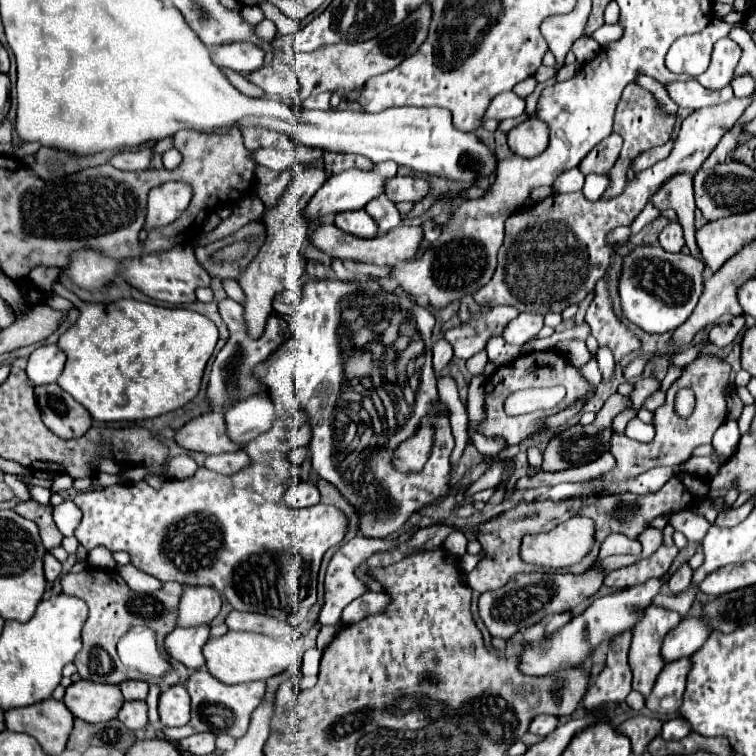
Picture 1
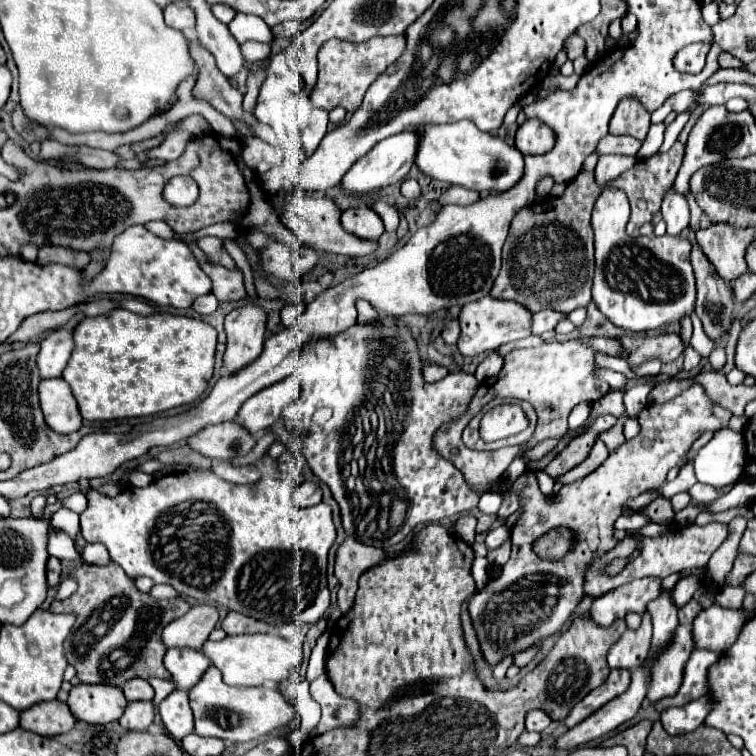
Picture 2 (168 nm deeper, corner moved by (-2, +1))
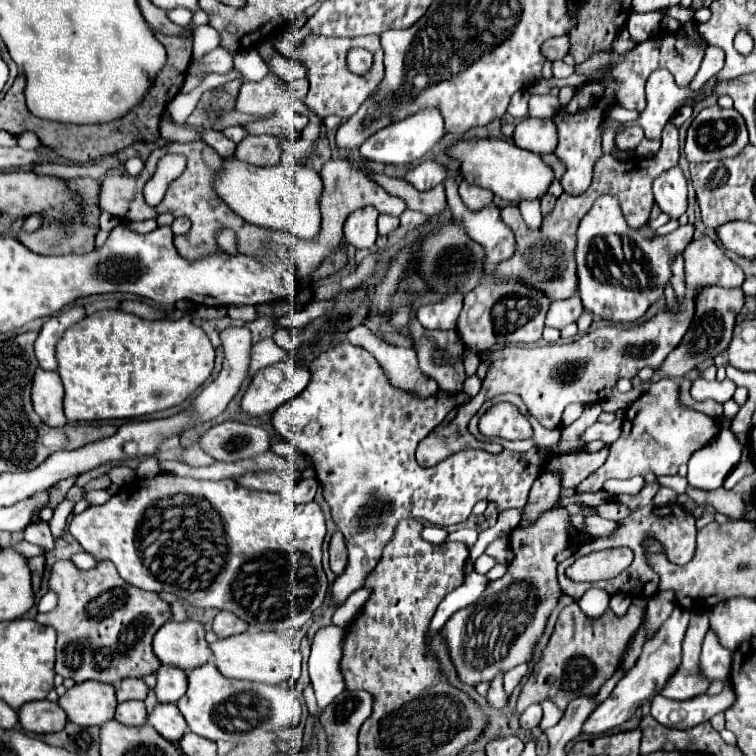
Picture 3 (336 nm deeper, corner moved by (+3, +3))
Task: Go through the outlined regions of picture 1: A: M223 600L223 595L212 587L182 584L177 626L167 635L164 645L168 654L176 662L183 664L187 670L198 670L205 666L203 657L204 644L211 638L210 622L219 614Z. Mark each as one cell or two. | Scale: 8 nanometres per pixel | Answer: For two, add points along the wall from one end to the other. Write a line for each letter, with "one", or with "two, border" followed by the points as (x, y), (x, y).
A: two, border (209, 624), (193, 625), (177, 626)

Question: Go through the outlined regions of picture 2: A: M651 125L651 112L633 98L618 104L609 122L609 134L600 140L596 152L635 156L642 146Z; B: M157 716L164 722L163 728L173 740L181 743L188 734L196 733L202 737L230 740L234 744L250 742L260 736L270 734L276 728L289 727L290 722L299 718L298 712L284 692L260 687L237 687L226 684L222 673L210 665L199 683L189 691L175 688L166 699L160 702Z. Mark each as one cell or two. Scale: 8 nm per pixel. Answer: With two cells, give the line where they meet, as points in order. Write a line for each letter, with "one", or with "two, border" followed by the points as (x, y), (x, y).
A: two, border (609, 134), (629, 134), (642, 141)
B: two, border (189, 691), (188, 705), (192, 712), (194, 732)

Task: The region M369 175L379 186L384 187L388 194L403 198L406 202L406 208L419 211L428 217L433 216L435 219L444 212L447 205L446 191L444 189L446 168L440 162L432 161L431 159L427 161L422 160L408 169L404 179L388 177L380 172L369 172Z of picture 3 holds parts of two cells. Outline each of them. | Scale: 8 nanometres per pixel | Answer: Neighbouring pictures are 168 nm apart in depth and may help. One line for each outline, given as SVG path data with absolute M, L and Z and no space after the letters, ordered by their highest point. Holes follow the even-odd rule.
M420 161L408 169L404 179L417 190L429 190L439 183L445 183L446 168L437 161Z
M369 172L370 178L379 186L384 187L388 194L399 196L406 202L406 208L419 211L425 216L437 219L447 205L444 183L439 183L429 190L417 190L413 184L405 179L388 177L380 172Z

